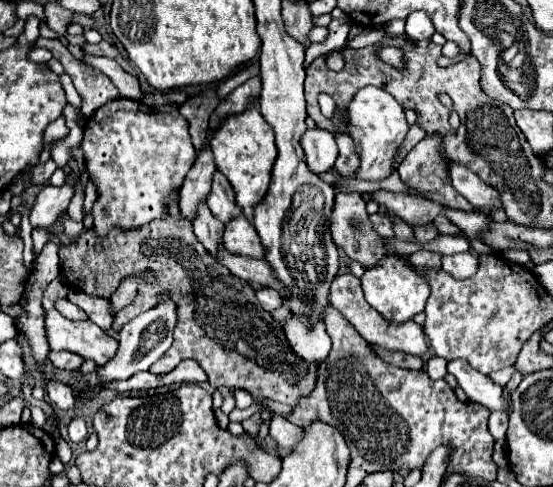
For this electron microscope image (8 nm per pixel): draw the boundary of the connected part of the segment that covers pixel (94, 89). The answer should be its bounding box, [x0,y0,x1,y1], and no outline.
[35,37,119,117]

